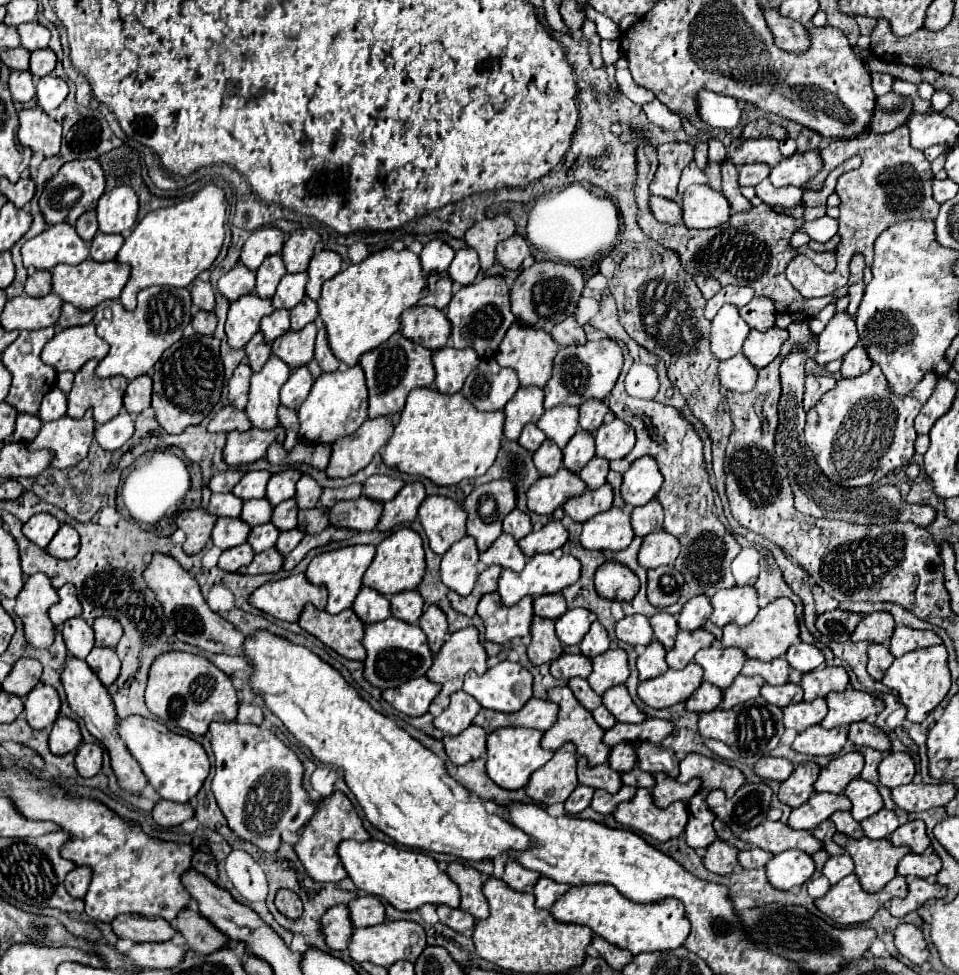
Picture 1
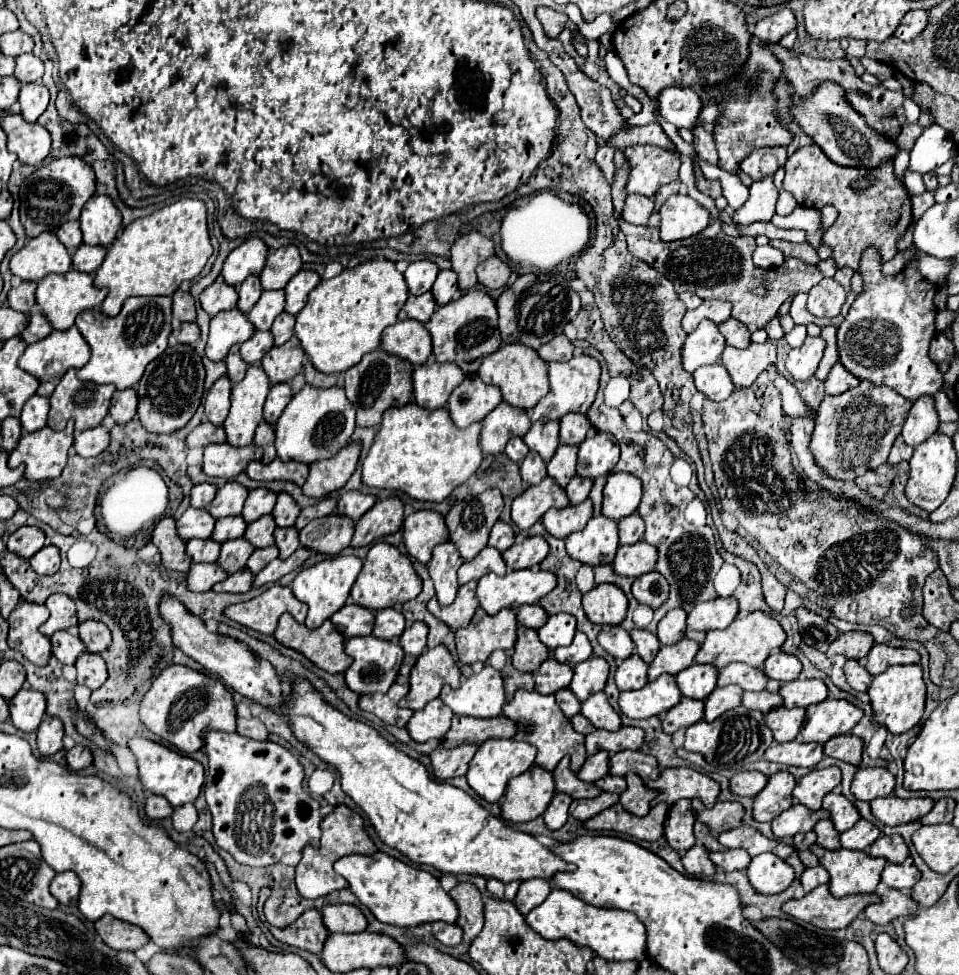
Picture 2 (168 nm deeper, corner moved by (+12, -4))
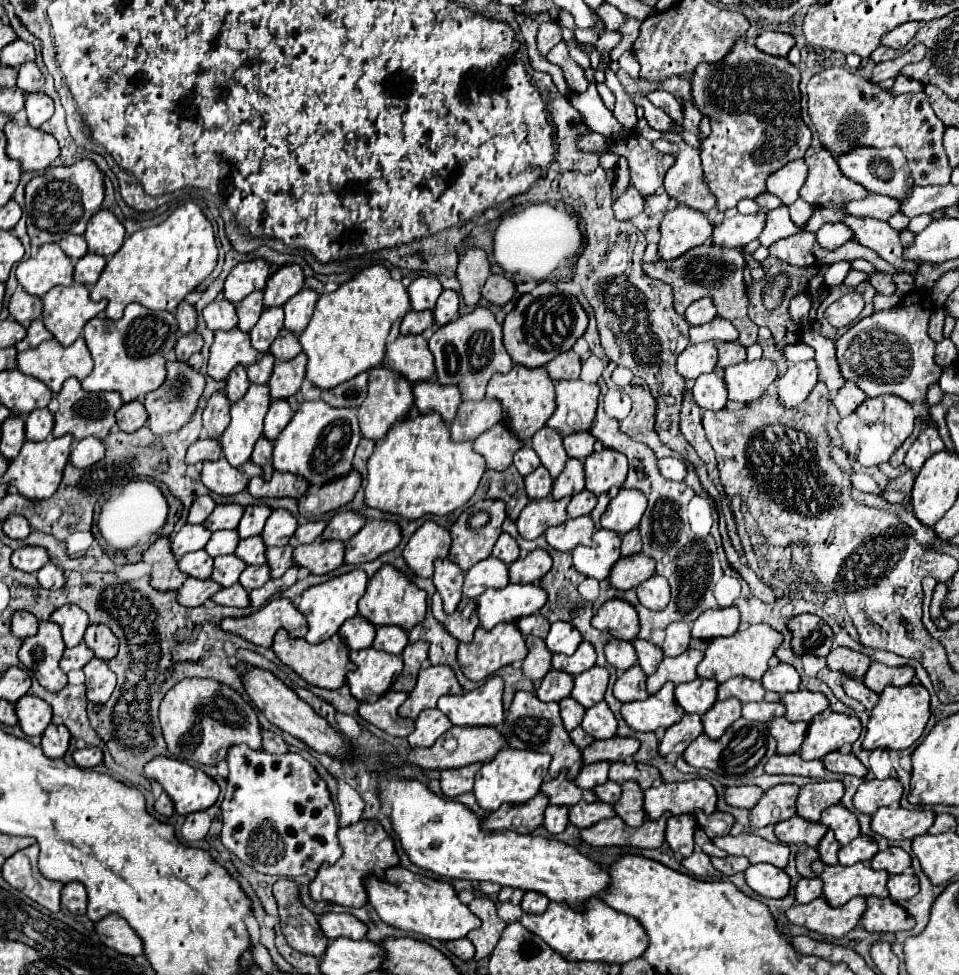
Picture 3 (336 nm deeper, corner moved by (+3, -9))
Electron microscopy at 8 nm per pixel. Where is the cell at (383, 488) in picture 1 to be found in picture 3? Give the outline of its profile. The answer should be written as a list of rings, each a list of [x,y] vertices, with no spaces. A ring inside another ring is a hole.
[[[353,511],[337,513],[325,527],[321,539],[325,541],[349,541],[355,533],[361,531],[365,525],[365,519]]]

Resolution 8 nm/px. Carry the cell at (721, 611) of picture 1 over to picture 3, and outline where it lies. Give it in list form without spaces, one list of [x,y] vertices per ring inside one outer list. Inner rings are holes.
[[[725,607],[725,609],[709,609],[703,611],[691,629],[693,639],[711,641],[717,637],[731,637],[739,627],[739,609]]]

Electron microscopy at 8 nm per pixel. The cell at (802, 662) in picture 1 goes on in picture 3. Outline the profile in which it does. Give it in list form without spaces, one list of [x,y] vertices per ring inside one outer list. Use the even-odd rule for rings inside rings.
[[[777,663],[775,667],[769,667],[761,677],[763,687],[775,693],[793,693],[799,689],[799,681],[801,681],[799,673],[795,671],[795,667],[787,663]]]

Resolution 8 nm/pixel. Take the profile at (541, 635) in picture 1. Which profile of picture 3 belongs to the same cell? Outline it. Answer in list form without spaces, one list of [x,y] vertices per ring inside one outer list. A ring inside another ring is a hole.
[[[535,635],[527,637],[527,649],[529,653],[523,661],[523,675],[529,677],[531,681],[539,681],[551,669],[551,653],[545,647],[545,641]]]

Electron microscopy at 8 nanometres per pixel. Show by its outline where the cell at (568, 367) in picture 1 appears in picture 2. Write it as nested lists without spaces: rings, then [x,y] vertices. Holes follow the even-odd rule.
[[[576,354],[568,362],[550,362],[548,376],[550,376],[550,392],[530,410],[530,420],[540,420],[540,418],[560,420],[568,412],[582,412],[582,414],[588,412],[588,408],[596,398],[600,382],[600,364],[596,358],[588,354]]]

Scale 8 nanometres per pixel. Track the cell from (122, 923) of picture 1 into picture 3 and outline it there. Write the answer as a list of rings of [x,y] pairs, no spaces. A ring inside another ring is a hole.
[[[107,915],[101,921],[97,921],[95,933],[99,935],[105,947],[111,947],[121,955],[137,957],[143,953],[143,941],[137,937],[137,933],[131,931],[127,921],[119,915]]]

